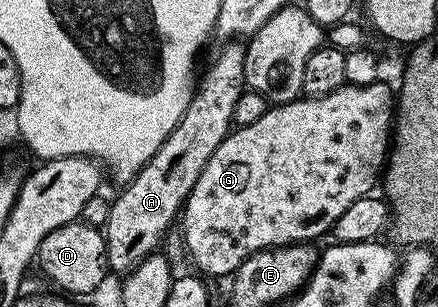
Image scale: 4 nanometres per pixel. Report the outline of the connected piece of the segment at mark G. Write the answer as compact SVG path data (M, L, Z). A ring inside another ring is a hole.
M384 81L368 83L367 85L355 85L350 83L335 89L326 95L311 95L298 97L289 103L279 103L270 106L259 117L259 121L251 121L251 125L237 127L230 130L229 136L211 153L211 161L203 165L203 173L199 173L199 181L191 189L191 193L185 199L185 205L179 216L179 228L181 227L181 239L185 242L185 251L193 258L193 263L202 276L226 275L232 276L247 261L249 255L257 251L270 251L272 247L290 247L293 243L309 243L317 241L321 234L332 232L335 221L343 217L343 213L349 206L355 205L355 201L366 198L373 186L378 186L383 175L383 168L387 162L387 152L391 146L391 128L395 118L395 95Z

